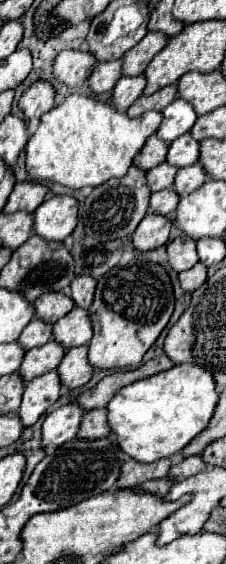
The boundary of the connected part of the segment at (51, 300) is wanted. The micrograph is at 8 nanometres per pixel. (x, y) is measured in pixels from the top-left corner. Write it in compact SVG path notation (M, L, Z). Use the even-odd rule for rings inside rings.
M62 292L42 294L42 298L38 298L38 302L34 302L34 306L36 306L36 316L40 320L44 320L48 324L54 324L56 320L66 316L74 308L74 300L68 298Z

